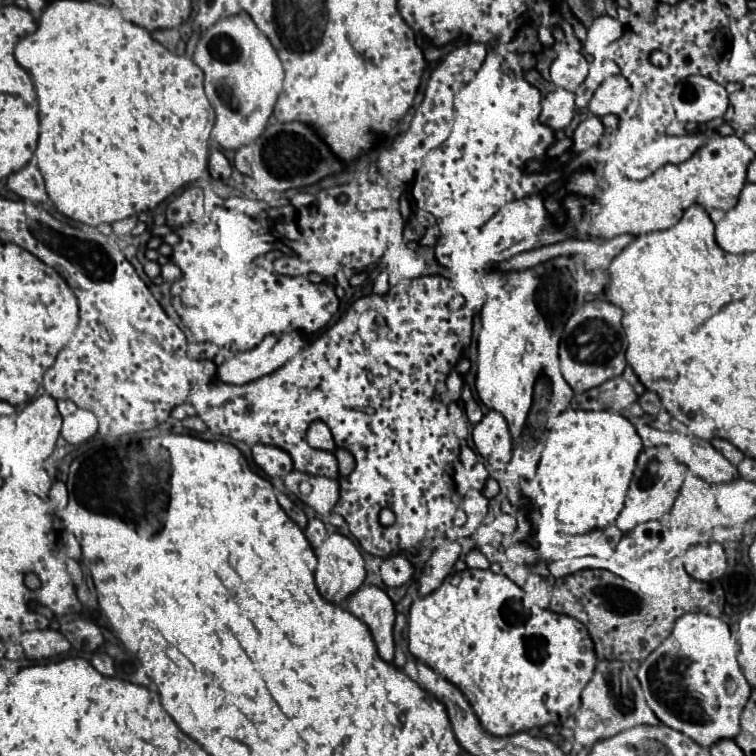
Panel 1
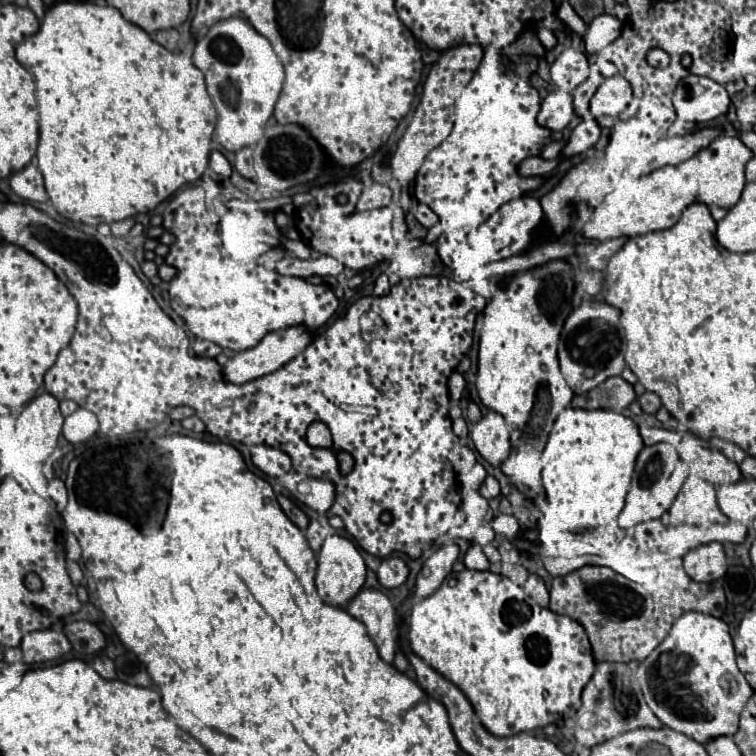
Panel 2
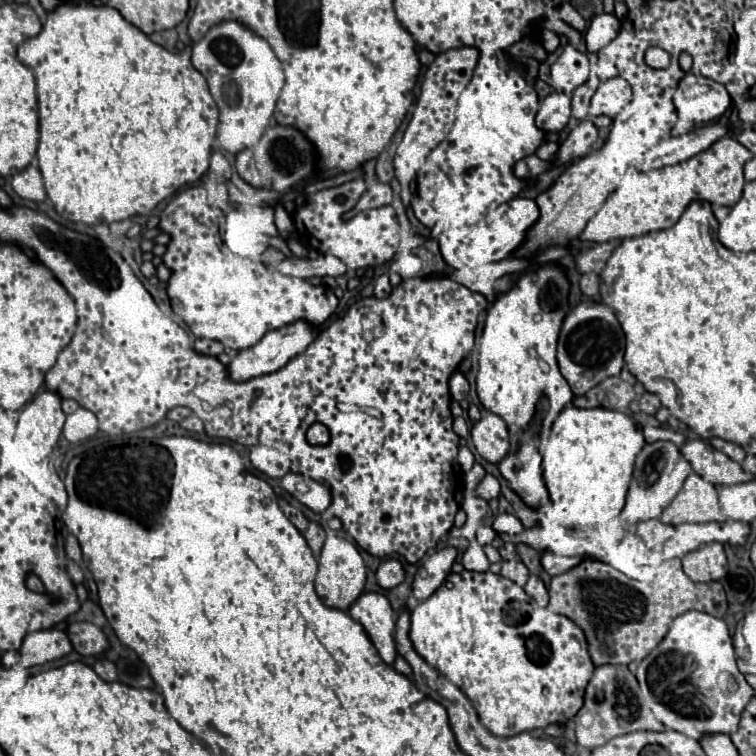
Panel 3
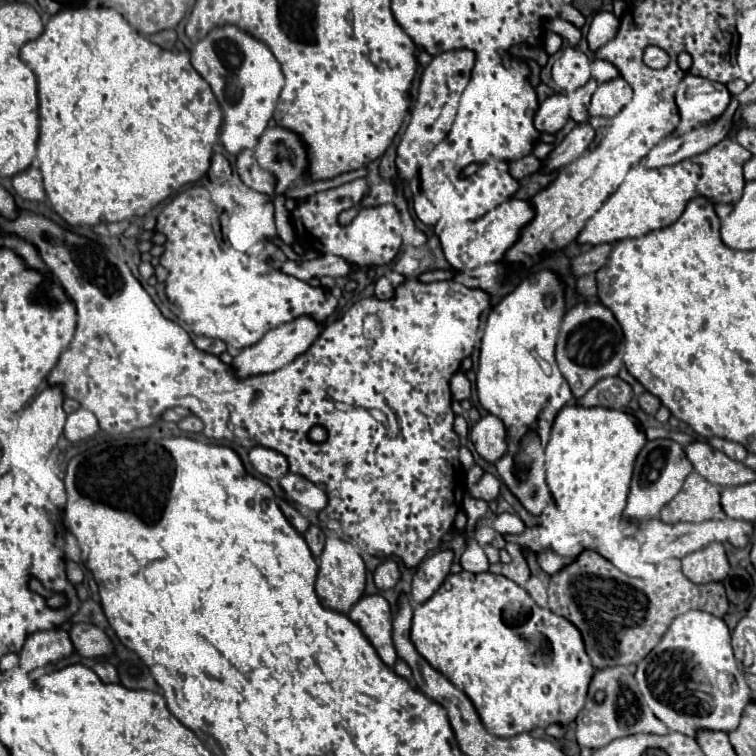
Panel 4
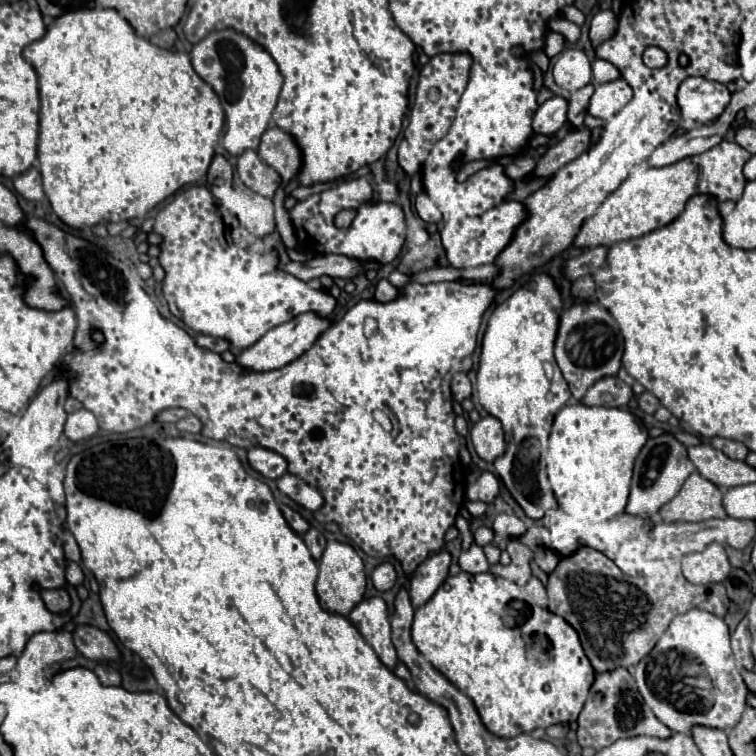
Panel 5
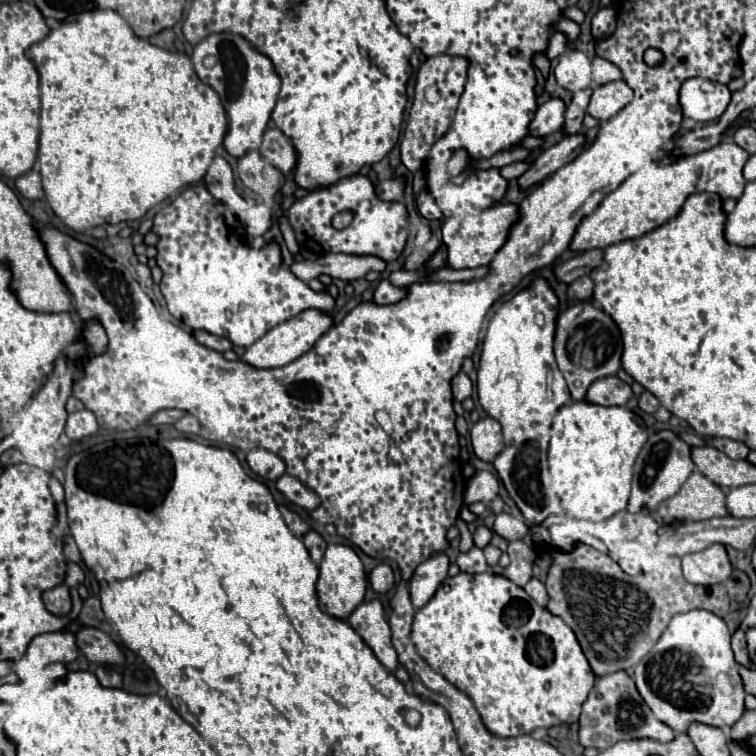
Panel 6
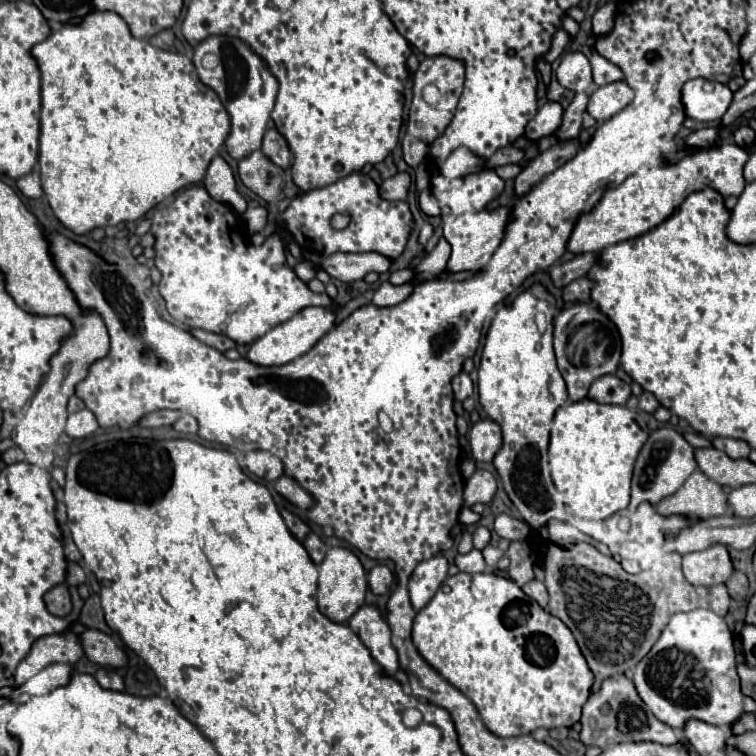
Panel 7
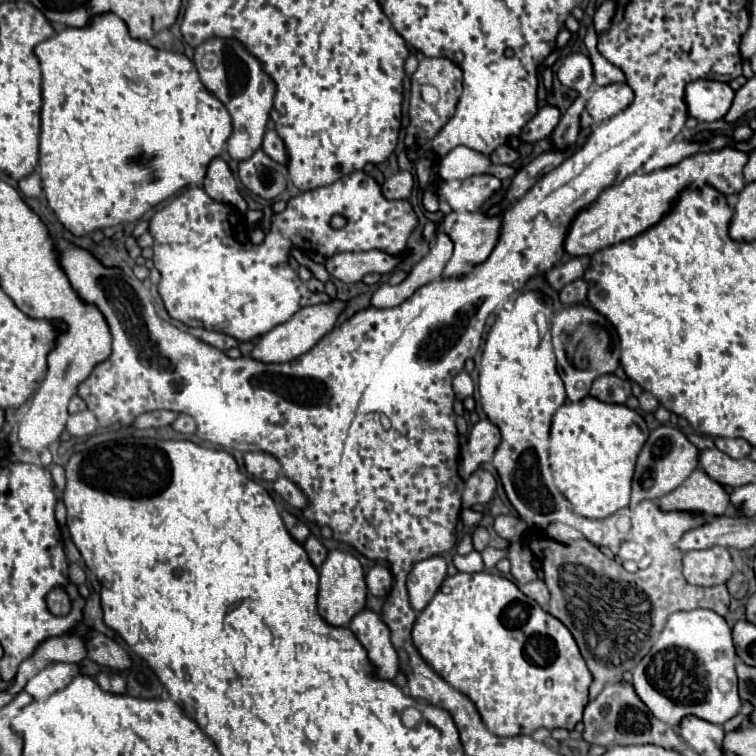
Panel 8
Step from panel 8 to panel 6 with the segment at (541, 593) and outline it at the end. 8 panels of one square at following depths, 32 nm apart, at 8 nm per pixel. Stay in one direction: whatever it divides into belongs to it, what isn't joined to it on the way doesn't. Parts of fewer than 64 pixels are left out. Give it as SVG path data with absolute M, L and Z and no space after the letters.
M532 578L532 580L524 586L524 590L526 590L542 608L546 608L546 604L548 604L548 594L546 594L544 584L542 584L538 578Z

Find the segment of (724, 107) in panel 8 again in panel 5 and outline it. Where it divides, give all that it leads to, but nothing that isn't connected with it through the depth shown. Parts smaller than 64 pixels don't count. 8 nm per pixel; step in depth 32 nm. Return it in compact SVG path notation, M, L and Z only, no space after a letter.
M688 76L680 84L676 98L682 118L706 124L724 112L730 102L730 92L720 82L706 82L700 76Z

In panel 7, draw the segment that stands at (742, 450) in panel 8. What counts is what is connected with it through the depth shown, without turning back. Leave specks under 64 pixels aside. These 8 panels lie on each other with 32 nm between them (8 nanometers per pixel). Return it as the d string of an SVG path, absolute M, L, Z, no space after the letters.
M714 438L712 446L726 452L730 458L746 458L750 454L750 446L744 440L732 440L732 438Z

